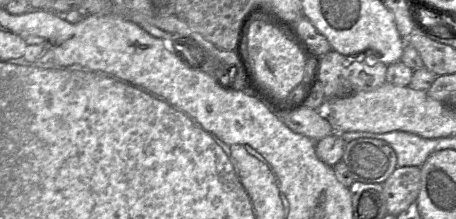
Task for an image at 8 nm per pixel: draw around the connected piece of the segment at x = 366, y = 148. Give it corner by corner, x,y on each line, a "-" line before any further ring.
358,138
346,143
341,161
348,167
354,181
363,183
383,183
397,168
395,151
380,139

